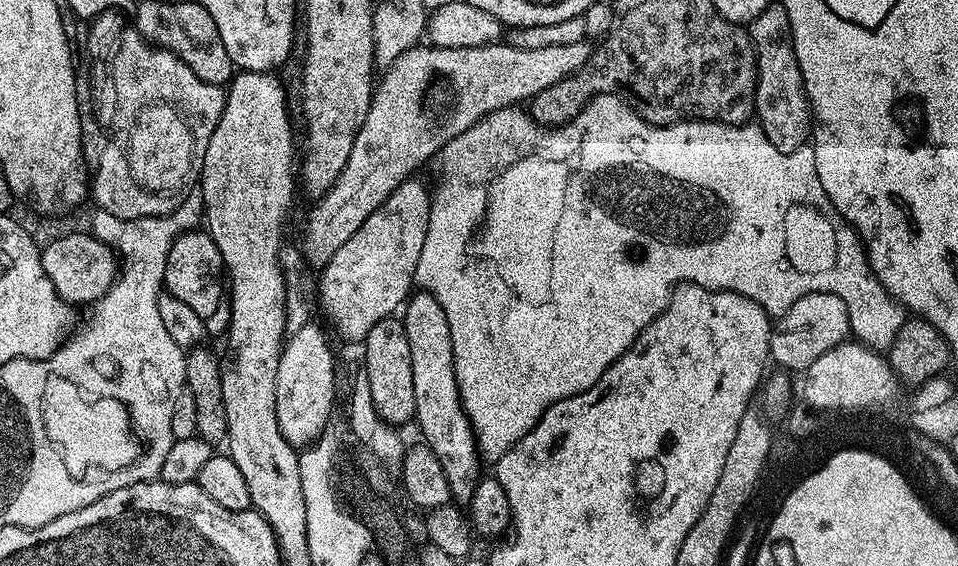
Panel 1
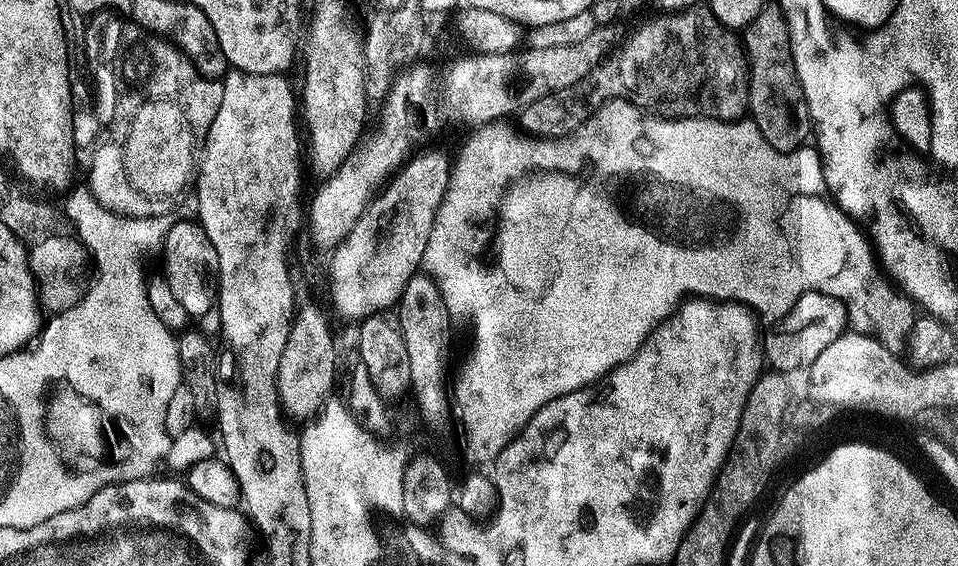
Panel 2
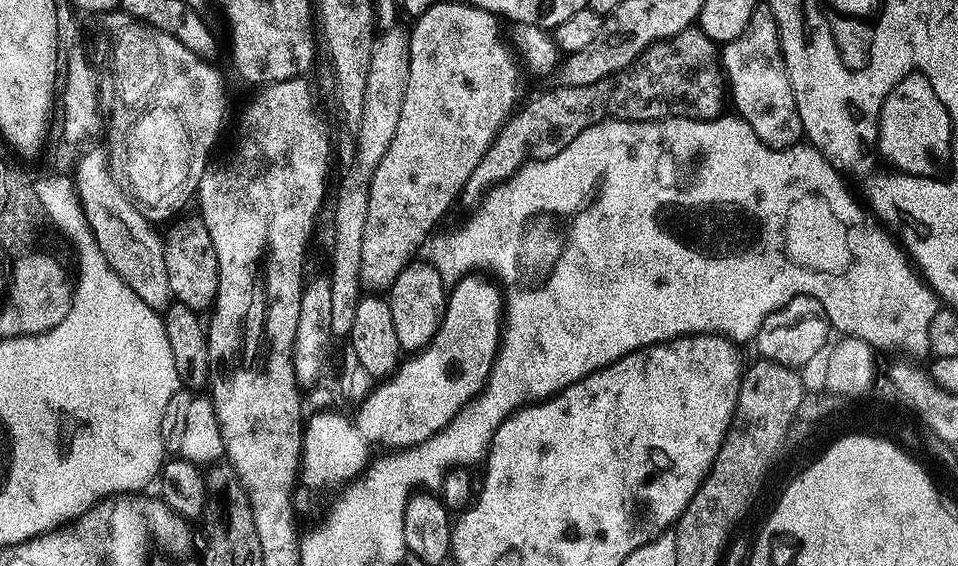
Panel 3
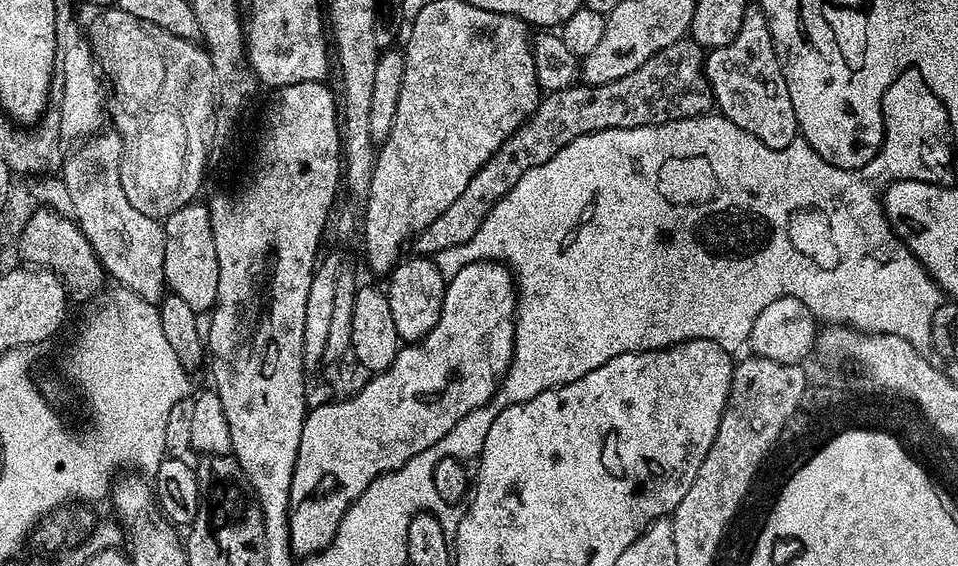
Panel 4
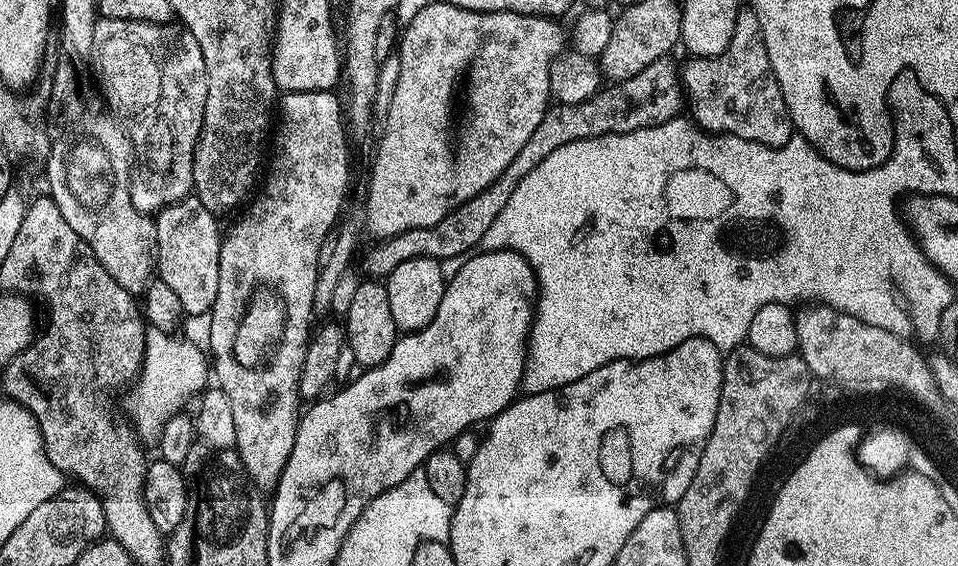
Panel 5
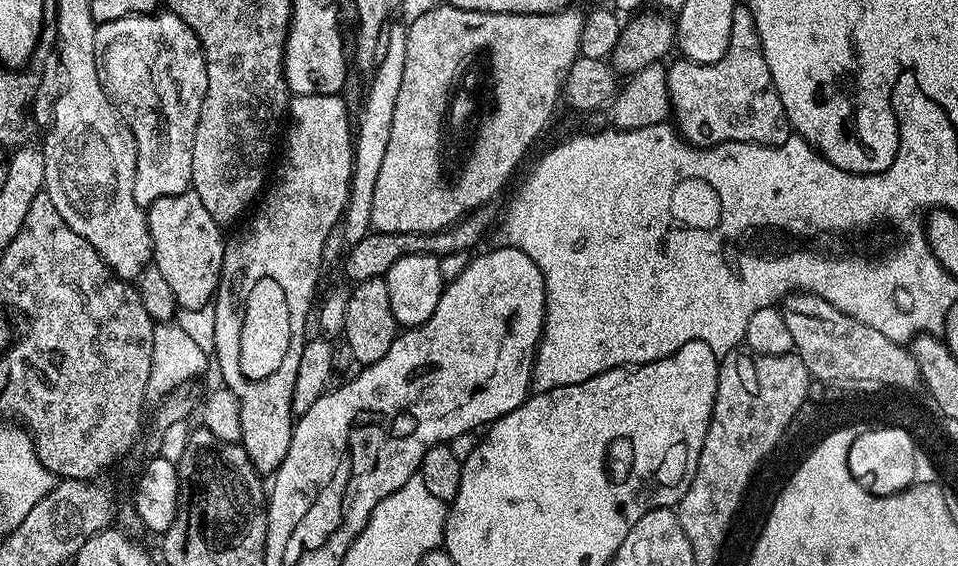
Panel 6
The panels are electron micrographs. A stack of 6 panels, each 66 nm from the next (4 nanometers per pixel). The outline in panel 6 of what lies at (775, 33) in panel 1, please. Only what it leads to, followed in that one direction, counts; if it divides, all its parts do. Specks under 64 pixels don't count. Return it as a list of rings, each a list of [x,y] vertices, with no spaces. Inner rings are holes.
[[[737,6],[734,10],[734,26],[730,26],[730,46],[726,46],[726,54],[718,58],[713,64],[694,64],[690,60],[676,58],[672,65],[667,65],[668,74],[668,102],[671,115],[674,117],[675,127],[681,137],[693,146],[711,146],[714,144],[725,144],[728,140],[746,140],[750,144],[766,144],[775,146],[785,144],[790,135],[790,125],[786,118],[786,110],[782,106],[782,98],[778,98],[778,90],[774,86],[774,78],[770,78],[770,66],[766,66],[766,54],[762,54],[762,42],[758,38],[758,26],[754,22],[754,14],[750,8]]]

